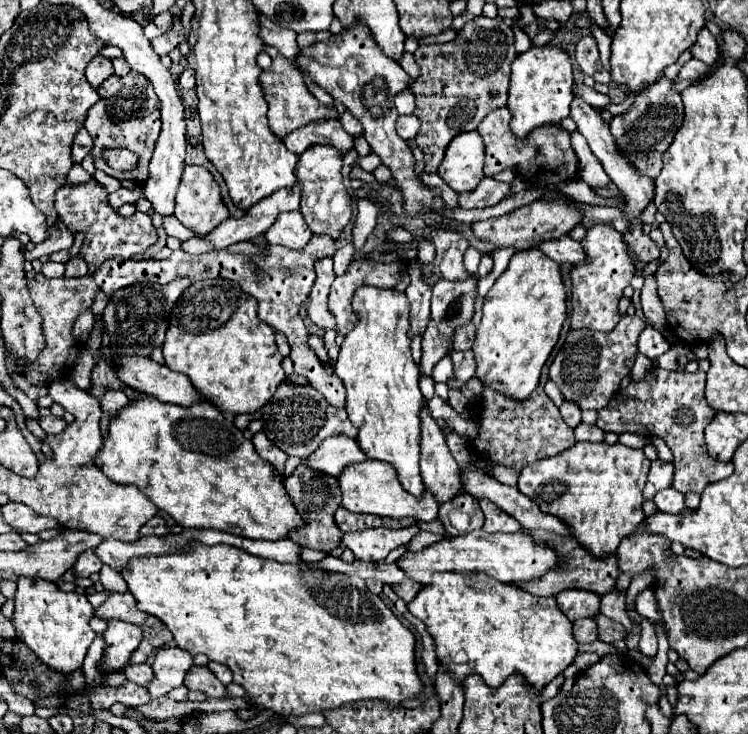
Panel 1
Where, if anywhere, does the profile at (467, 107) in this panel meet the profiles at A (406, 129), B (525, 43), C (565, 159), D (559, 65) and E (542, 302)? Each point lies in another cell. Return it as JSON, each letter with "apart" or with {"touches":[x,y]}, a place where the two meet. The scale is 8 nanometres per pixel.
{"A":{"touches":[419,124]},"B":{"touches":[513,41]},"C":{"touches":[489,113]},"D":{"touches":[509,80]},"E":"apart"}

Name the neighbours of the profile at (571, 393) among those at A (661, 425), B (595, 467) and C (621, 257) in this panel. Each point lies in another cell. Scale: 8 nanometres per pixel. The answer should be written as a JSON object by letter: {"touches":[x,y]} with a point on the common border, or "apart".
{"A":{"touches":[609,401]},"B":"apart","C":{"touches":[596,330]}}

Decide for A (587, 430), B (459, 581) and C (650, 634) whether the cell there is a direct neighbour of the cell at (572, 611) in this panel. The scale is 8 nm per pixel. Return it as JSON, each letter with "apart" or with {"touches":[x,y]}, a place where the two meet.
{"A":"apart","B":{"touches":[561,609]},"C":"apart"}

